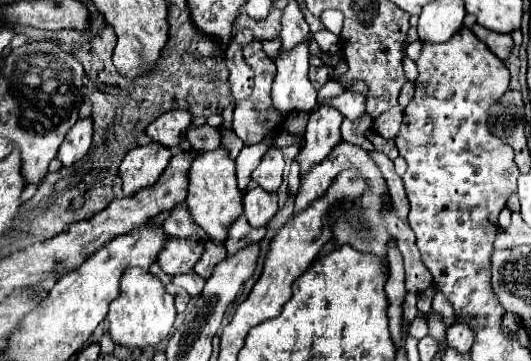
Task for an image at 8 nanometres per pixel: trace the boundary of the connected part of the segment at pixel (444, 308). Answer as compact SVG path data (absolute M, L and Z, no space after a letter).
M432 282L432 286L430 286L436 295L432 302L432 309L438 314L442 314L444 321L446 322L446 329L450 328L455 323L454 309L452 304L446 300L445 296L440 292L439 288L436 288L436 284Z

